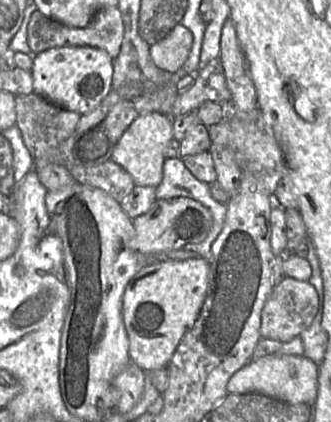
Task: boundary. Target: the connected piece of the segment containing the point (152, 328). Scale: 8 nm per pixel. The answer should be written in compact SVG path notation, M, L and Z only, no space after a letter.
M203 258L168 260L137 272L126 286L122 314L131 361L145 372L166 368L185 334L193 327L209 285L210 262Z

